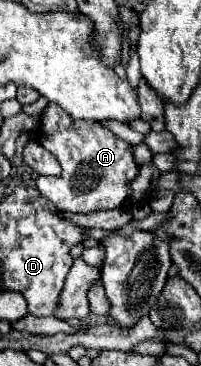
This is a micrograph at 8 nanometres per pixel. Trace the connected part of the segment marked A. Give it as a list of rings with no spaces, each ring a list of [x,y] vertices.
[[[50,102],[40,116],[40,144],[58,158],[62,174],[40,176],[36,188],[62,212],[88,214],[96,210],[112,210],[128,200],[128,182],[138,176],[140,166],[134,162],[132,144],[114,136],[100,122],[74,120],[58,104]]]

